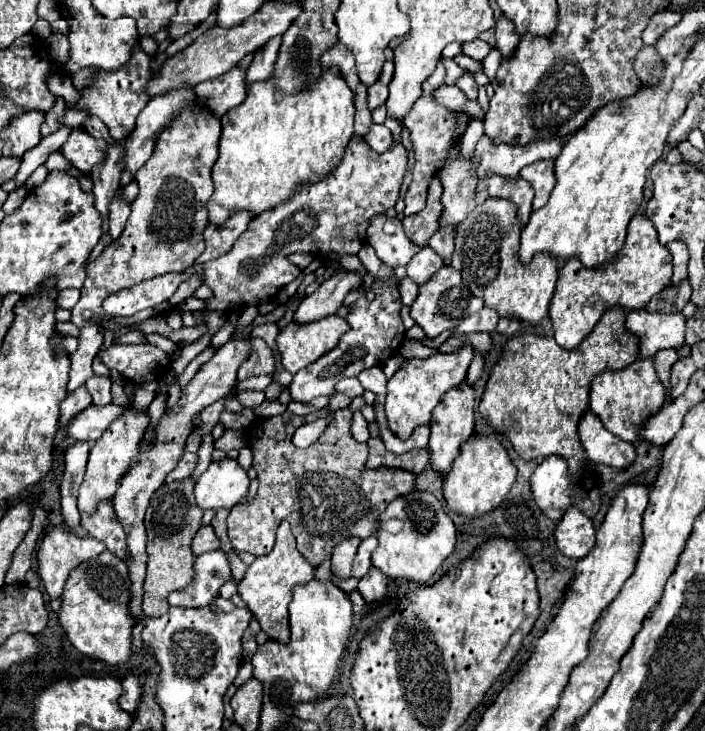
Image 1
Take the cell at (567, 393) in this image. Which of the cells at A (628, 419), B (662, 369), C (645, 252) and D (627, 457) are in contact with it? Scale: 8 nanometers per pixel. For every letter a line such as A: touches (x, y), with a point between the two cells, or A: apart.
A: touches (602, 373)
B: apart
C: touches (590, 331)
D: touches (578, 435)

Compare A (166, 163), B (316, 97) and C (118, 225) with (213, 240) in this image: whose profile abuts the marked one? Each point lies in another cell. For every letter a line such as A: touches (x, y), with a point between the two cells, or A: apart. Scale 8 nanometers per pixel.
A: touches (204, 244)
B: touches (230, 218)
C: apart

